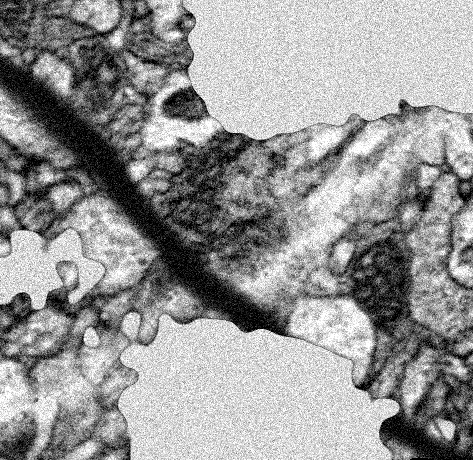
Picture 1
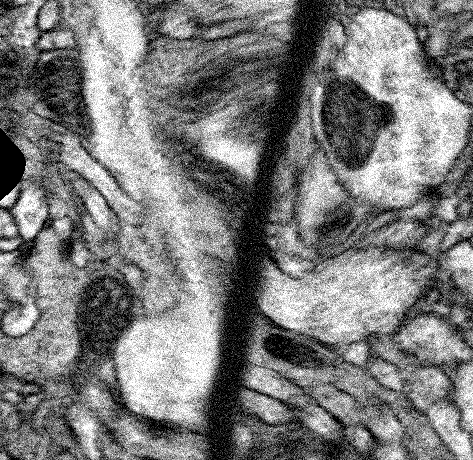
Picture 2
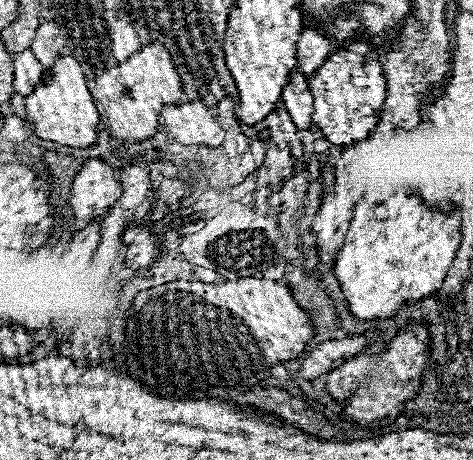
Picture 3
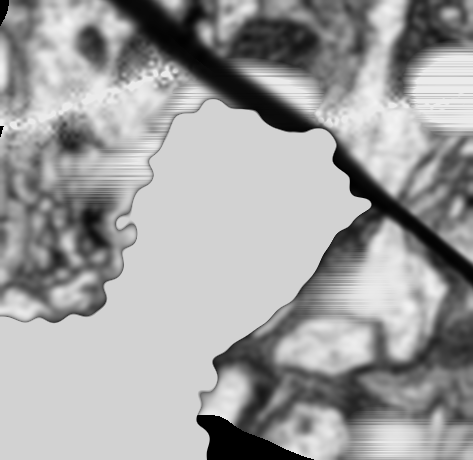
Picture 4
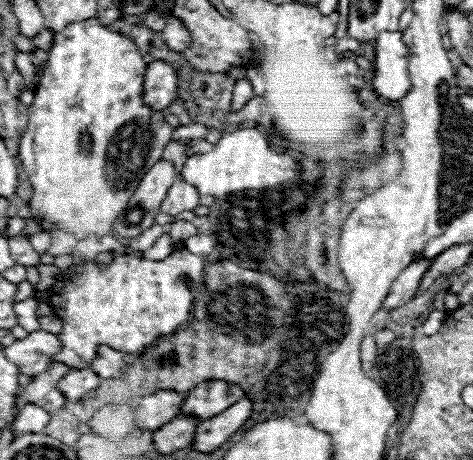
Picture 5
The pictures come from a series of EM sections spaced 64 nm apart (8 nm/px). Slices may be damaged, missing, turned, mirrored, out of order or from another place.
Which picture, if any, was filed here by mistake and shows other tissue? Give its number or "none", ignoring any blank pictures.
3

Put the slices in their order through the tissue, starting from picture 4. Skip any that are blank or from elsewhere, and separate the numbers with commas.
4, 5, 2, 1

